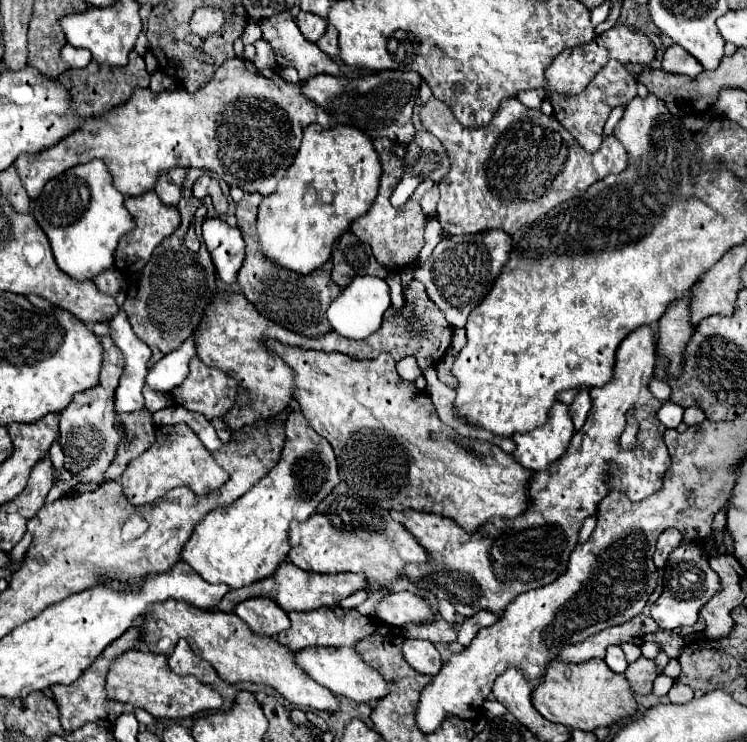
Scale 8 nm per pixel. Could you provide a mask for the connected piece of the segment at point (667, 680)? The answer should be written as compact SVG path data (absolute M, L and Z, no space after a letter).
M659 675L653 683L652 692L655 695L667 695L669 689L673 687L673 683L675 683L675 681L673 681L671 677L667 677L667 675Z

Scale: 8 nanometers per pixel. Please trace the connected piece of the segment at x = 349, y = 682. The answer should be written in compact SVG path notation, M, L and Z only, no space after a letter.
M311 647L307 651L295 651L293 655L295 655L295 663L309 677L313 677L319 685L327 687L335 695L349 697L355 703L369 703L369 701L377 701L377 699L387 695L385 679L379 675L379 671L371 669L353 647L341 647L341 649Z

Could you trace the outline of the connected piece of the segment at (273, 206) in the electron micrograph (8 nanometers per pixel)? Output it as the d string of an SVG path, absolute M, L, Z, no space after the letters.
M311 123L303 129L301 147L275 193L259 205L257 231L261 251L277 265L295 273L311 273L331 257L335 239L349 231L351 221L373 205L381 179L381 161L371 137L363 131L337 125L323 129Z

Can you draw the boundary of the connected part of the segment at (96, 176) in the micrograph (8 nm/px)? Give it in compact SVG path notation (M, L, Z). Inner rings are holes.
M99 159L67 169L43 187L41 197L33 205L33 217L45 231L55 263L63 273L85 281L115 267L111 257L119 237L135 227L123 201L125 197L113 187L111 175Z

